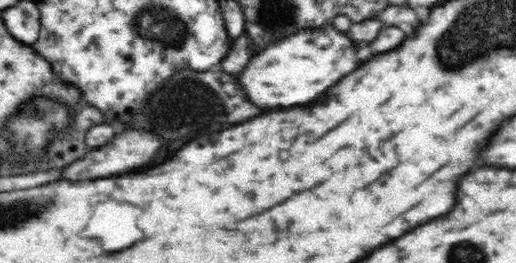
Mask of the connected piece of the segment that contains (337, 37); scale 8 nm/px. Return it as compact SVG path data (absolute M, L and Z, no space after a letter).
M333 24L322 25L299 30L264 48L240 74L240 82L254 104L262 108L288 108L318 98L360 64L362 60L358 58L352 36L348 38L348 34L336 30Z

